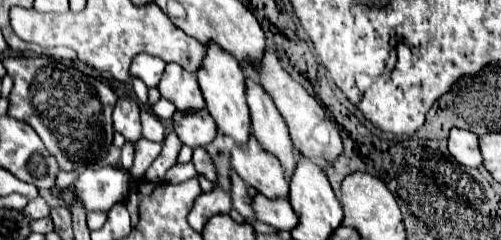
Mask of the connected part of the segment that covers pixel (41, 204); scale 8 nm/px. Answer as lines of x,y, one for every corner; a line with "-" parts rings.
39,196
37,200
31,200
25,206
25,210
23,210
23,214
29,214
35,220
37,218
43,218
43,216
49,216
49,212
51,212
51,208
49,208
49,204
47,204
47,200
43,196

